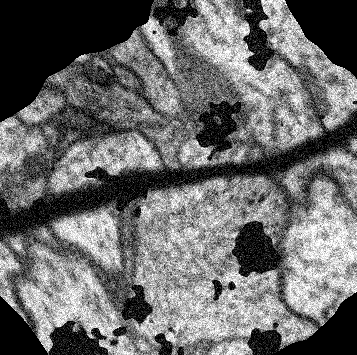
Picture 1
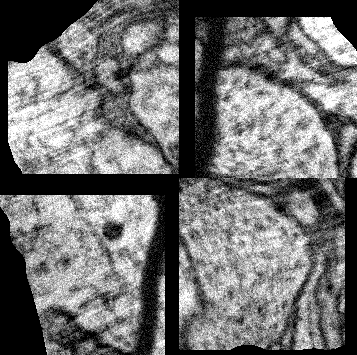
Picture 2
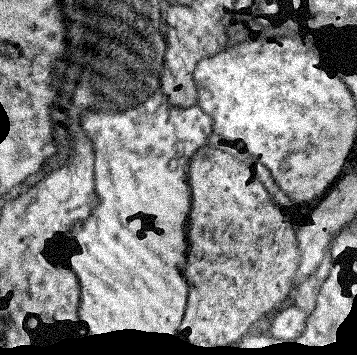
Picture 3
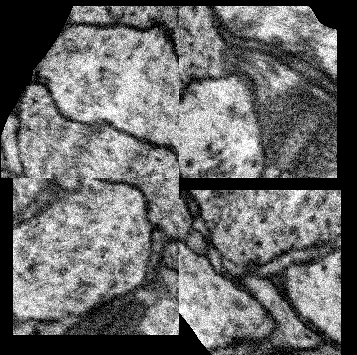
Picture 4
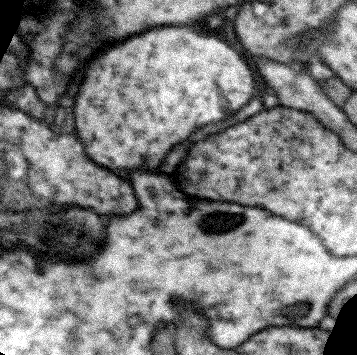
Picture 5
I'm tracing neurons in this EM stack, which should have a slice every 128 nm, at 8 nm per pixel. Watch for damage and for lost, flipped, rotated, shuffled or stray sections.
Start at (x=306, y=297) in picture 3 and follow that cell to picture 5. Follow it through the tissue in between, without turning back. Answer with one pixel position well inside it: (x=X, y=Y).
(x=339, y=92)

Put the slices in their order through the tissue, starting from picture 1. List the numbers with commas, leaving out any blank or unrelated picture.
1, 4, 3, 5, 2

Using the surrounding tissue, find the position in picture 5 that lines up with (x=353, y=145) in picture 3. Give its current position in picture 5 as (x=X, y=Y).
(x=211, y=35)

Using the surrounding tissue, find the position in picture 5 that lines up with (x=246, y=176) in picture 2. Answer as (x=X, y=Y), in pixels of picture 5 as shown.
(x=196, y=122)

